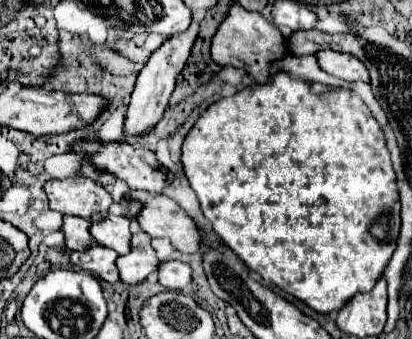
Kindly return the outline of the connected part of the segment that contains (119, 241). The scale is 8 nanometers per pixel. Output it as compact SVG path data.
M105 211L105 215L93 215L89 233L91 237L119 255L129 253L129 241L131 241L131 221L125 219L125 215L113 215L111 211Z

